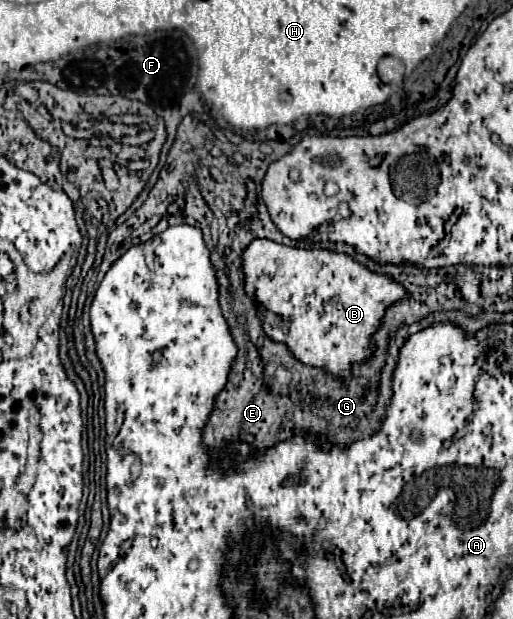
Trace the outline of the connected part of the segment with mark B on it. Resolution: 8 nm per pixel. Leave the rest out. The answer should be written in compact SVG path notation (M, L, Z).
M254 239L240 255L244 273L244 291L254 295L256 307L266 309L262 331L274 343L284 343L294 359L304 365L320 367L336 379L352 375L352 367L372 357L372 335L380 329L386 309L410 297L410 293L388 275L370 271L346 253L328 249L302 249L280 245L270 239Z

